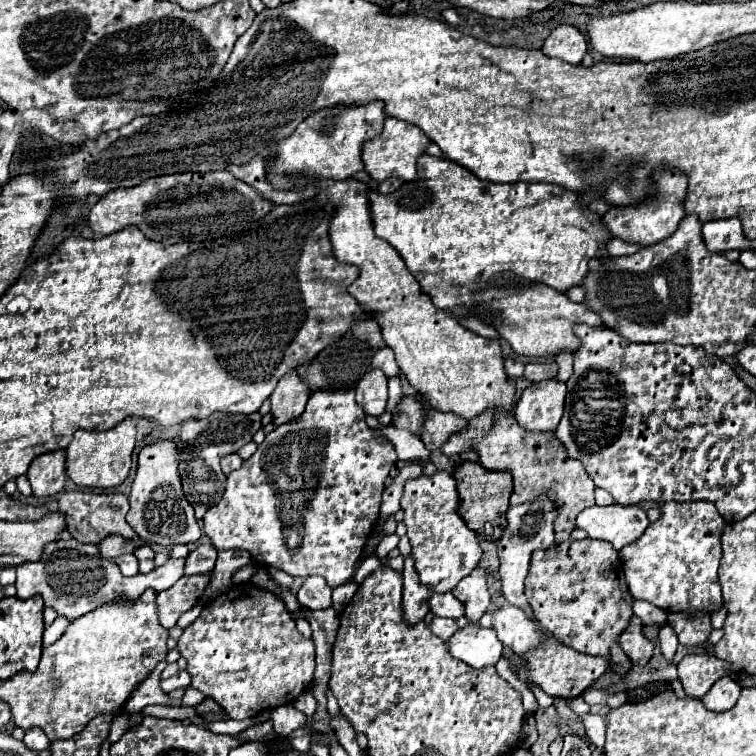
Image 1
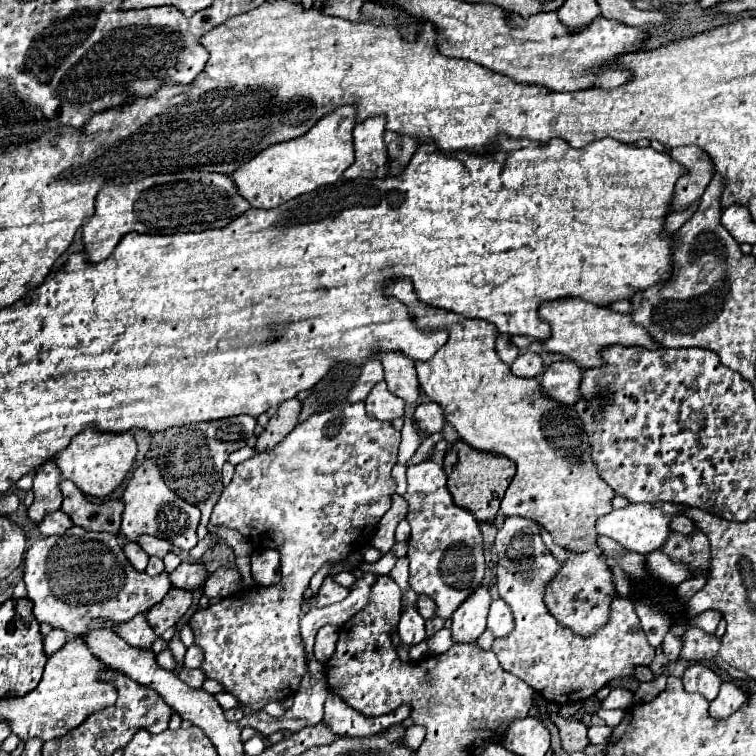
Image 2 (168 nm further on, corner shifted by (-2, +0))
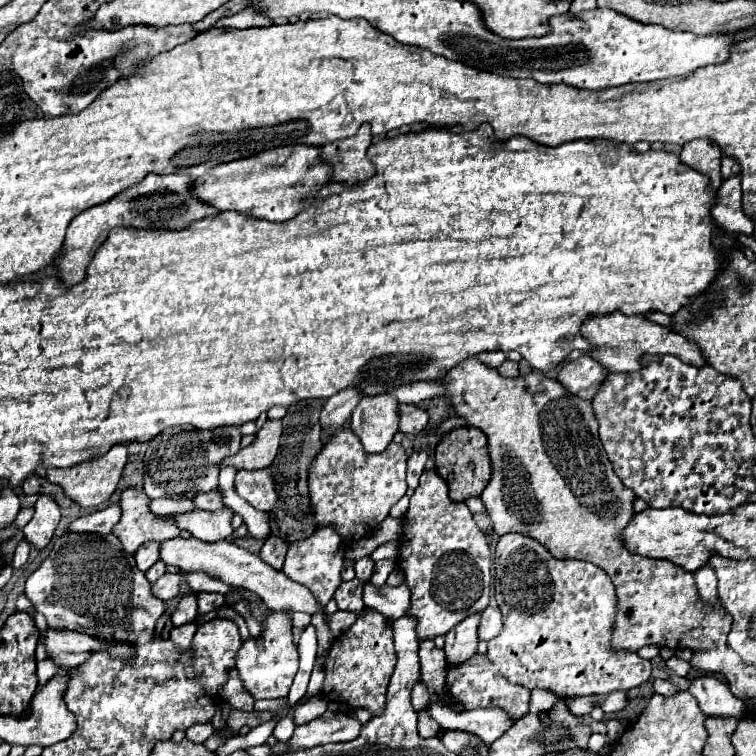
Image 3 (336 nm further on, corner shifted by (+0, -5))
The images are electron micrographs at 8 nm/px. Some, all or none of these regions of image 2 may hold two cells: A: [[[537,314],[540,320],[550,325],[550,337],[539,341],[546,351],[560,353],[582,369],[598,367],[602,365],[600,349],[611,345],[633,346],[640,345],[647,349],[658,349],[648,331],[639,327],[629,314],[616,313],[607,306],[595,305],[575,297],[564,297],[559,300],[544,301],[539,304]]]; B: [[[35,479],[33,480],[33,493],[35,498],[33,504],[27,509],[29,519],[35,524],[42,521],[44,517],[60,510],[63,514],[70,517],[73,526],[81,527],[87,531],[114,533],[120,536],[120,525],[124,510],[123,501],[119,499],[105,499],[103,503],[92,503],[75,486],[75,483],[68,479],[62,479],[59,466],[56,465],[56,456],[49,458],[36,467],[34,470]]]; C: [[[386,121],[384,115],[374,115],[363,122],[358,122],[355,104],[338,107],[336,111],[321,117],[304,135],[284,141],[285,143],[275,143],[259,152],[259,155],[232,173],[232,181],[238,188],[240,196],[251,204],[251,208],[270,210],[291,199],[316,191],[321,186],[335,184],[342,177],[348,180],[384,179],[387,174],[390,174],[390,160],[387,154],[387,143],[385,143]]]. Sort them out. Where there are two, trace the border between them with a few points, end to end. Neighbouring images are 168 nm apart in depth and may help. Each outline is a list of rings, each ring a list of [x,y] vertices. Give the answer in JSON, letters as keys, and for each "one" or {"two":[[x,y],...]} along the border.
{"A":"one","B":{"two":[[62,479],[59,482],[59,492],[62,496],[60,509]]},"C":{"two":[[358,123],[352,128],[351,133],[354,161],[343,172],[343,176]]}}

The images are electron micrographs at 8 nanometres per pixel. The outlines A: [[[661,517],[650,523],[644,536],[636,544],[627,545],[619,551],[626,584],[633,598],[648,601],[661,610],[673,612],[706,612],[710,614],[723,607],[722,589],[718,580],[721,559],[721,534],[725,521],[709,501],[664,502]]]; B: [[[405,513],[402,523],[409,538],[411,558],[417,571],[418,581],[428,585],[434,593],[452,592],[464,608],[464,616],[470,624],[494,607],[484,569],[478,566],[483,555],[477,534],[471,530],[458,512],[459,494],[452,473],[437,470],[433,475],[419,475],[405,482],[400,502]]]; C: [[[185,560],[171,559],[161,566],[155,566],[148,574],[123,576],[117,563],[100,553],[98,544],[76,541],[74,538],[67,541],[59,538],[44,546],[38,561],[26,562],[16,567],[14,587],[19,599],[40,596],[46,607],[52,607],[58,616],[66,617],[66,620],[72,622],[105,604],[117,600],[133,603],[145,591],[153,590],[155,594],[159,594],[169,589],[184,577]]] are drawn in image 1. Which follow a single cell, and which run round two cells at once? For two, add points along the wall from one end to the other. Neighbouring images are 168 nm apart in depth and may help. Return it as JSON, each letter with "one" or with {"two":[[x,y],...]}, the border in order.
{"A":"one","B":{"two":[[478,566],[469,572],[452,589],[452,592]]},"C":"one"}

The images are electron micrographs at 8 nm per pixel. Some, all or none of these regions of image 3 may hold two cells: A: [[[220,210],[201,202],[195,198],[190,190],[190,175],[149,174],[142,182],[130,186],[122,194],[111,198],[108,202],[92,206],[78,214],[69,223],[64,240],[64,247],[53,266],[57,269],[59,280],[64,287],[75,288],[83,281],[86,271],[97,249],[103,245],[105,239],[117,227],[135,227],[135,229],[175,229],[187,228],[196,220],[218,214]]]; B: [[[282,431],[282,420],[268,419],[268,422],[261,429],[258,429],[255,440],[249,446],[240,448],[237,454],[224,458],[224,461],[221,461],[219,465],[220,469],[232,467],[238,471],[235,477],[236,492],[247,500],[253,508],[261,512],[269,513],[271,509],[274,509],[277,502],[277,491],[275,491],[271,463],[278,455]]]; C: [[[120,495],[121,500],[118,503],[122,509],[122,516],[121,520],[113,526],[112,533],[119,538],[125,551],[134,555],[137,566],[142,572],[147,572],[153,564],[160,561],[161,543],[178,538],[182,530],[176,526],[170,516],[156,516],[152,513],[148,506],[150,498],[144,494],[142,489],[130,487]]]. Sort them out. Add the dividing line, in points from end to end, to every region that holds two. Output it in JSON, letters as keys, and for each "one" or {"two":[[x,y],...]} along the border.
{"A":"one","B":{"two":[[270,467],[262,467],[256,470],[237,470]]},"C":{"two":[[162,542],[160,540],[146,541],[136,550],[134,555]]}}

